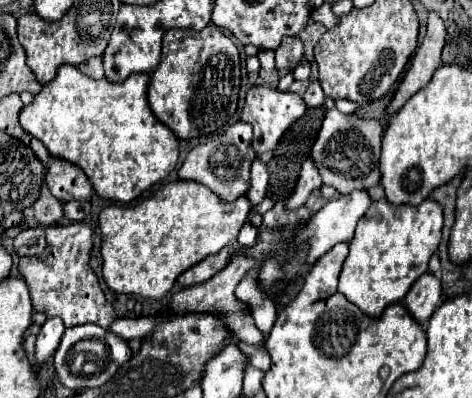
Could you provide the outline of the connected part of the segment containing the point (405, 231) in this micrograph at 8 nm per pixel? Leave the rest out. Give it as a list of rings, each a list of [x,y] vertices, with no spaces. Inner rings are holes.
[[[384,198],[374,202],[358,220],[350,254],[340,272],[338,292],[366,316],[378,318],[386,306],[400,302],[410,286],[428,272],[428,260],[440,244],[443,225],[443,209],[438,202],[424,200],[420,206],[392,206]]]

